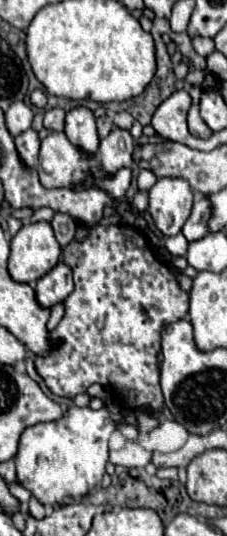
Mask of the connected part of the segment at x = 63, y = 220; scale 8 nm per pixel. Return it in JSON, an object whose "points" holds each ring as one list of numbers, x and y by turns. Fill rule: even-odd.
{"points":[[57,212,55,218,53,218,53,222,51,222,51,226,53,226,53,228,59,228,59,234,67,234,67,236,57,236,58,242,68,243,73,240,75,230,77,230,79,224,77,224,69,214,61,214,61,212]]}

